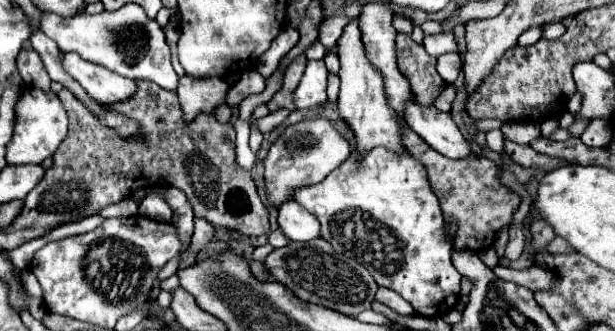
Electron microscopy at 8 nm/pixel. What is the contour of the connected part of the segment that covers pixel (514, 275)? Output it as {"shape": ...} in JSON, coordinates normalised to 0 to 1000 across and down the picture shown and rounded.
{"shape":[[[808,801],[805,807],[805,825],[821,843],[821,849],[834,849],[841,861],[854,861],[857,873],[863,879],[880,879],[880,873],[893,873],[906,855],[902,831],[883,807],[873,807],[873,801],[863,801],[860,813],[828,813],[828,807],[815,807]]]}

